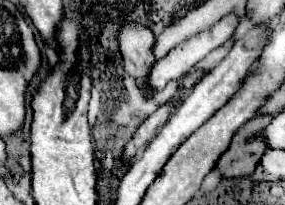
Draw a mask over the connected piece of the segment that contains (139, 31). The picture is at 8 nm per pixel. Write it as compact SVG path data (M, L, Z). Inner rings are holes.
M125 24L119 30L119 48L123 54L125 72L135 80L137 88L153 100L153 94L147 86L147 70L151 70L151 62L155 62L153 54L155 36L147 26L139 24Z

